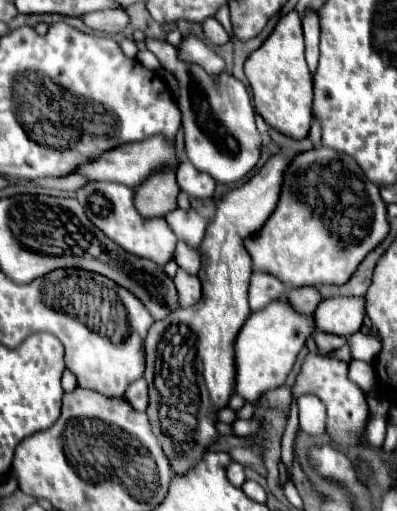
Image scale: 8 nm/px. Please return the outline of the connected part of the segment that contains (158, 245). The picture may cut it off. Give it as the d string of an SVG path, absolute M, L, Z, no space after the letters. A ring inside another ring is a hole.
M88 182L76 192L76 198L86 208L86 216L90 218L90 222L106 236L110 236L110 240L114 240L120 248L126 248L126 252L142 256L146 260L154 260L154 264L160 264L160 268L172 260L172 252L178 238L174 236L164 218L142 218L136 212L132 202L132 188L114 182Z

